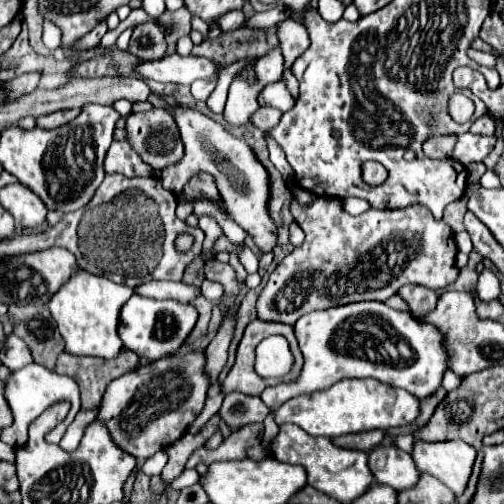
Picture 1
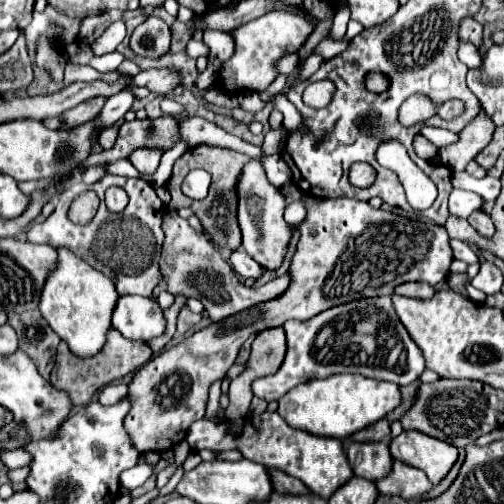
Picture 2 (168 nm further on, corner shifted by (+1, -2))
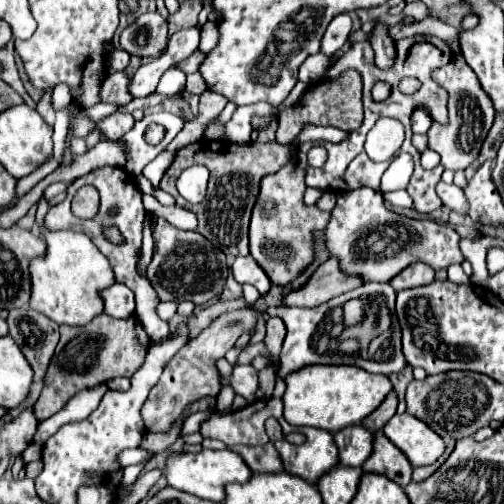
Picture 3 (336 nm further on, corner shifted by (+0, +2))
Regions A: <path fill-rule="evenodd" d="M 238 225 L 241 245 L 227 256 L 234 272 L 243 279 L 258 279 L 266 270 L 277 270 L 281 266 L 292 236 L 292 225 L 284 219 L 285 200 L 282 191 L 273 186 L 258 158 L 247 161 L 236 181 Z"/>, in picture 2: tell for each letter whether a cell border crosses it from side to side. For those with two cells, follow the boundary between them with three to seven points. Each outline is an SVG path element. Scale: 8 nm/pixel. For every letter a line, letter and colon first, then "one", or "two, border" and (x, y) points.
A: two, border (240, 247), (252, 257), (264, 268)

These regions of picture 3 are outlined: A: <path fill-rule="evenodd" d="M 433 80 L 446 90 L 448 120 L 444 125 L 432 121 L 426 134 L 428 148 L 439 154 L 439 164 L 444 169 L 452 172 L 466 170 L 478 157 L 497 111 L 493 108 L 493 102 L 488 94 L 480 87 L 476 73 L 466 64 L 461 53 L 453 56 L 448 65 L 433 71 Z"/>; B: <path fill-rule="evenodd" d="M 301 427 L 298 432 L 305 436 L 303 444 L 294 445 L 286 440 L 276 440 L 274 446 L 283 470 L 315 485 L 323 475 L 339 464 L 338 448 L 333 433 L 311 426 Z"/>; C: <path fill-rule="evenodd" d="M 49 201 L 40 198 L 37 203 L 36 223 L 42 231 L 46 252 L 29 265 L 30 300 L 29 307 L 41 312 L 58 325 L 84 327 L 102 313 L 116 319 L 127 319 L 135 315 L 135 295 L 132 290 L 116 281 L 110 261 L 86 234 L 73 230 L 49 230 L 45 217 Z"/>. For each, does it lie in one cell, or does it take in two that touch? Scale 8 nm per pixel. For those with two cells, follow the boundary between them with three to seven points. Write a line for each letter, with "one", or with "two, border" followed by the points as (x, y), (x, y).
A: one
B: one
C: two, border (115, 281), (98, 293), (103, 304), (103, 312)

